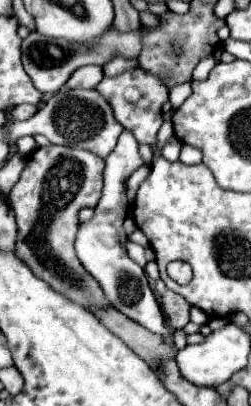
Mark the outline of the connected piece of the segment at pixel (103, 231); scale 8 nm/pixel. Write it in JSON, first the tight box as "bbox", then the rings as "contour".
{"bbox":[75,130,173,344],"contour":[[[125,130],[119,136],[119,144],[115,146],[115,150],[105,158],[103,196],[95,208],[95,216],[89,222],[79,224],[75,250],[77,250],[81,264],[85,266],[85,270],[101,284],[107,300],[119,312],[123,312],[131,320],[139,322],[147,330],[161,334],[169,344],[173,344],[169,330],[165,326],[165,320],[163,320],[163,312],[155,300],[155,294],[151,292],[151,288],[147,284],[147,276],[145,276],[143,268],[137,262],[133,262],[125,250],[127,234],[123,230],[123,220],[127,218],[127,210],[129,210],[129,202],[125,196],[125,182],[127,182],[127,176],[131,176],[131,172],[135,172],[135,168],[143,166],[137,148],[139,148],[137,140],[131,136],[131,132]]]}

